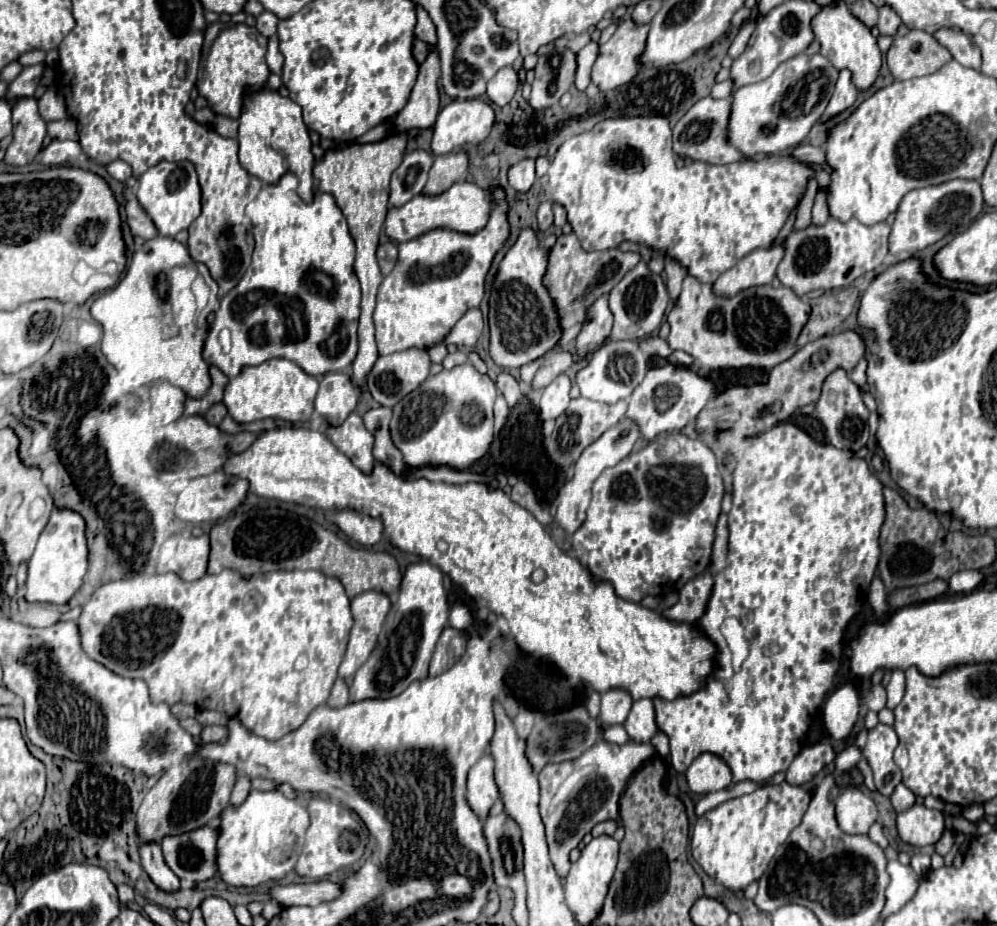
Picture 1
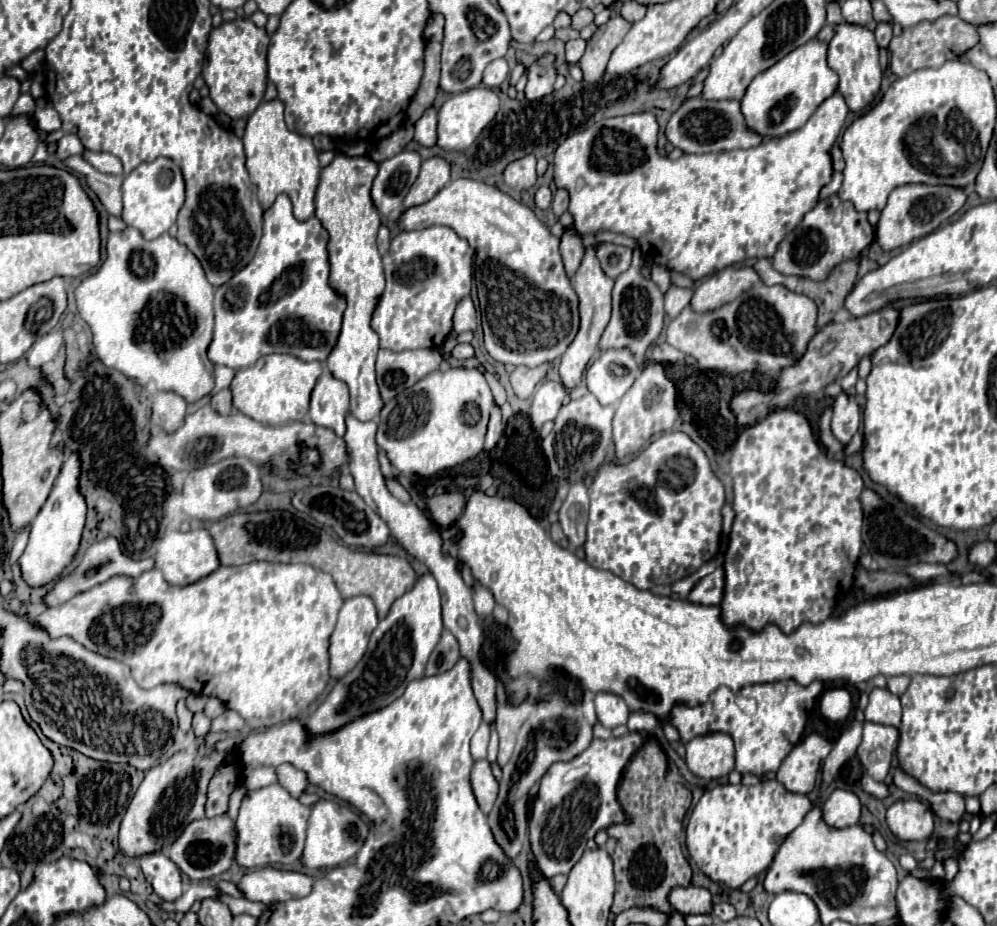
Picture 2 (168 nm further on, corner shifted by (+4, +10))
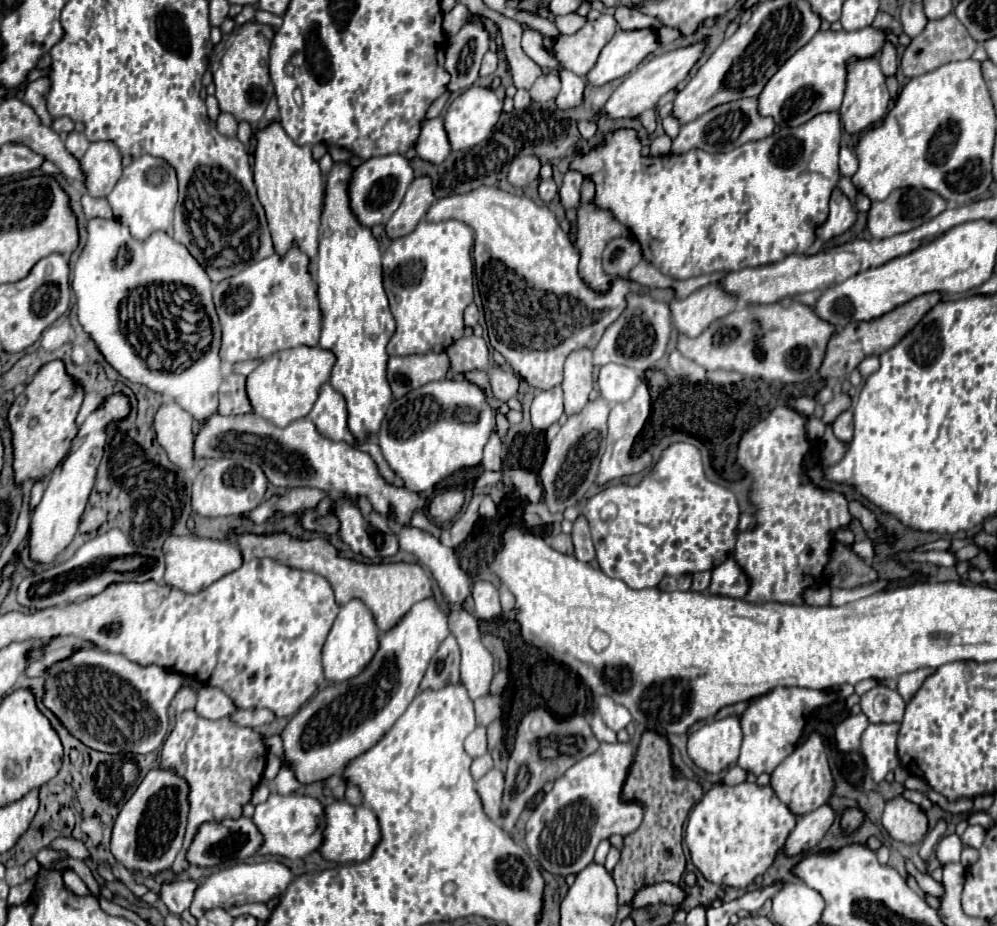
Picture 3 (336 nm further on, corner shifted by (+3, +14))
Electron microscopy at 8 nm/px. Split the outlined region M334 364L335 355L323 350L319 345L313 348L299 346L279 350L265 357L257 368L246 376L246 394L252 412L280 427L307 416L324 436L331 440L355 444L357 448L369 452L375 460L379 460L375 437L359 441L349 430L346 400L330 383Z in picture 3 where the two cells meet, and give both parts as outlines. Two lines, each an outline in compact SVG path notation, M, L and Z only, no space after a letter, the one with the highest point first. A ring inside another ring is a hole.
M319 345L279 350L265 357L246 376L246 394L252 412L280 427L307 416L317 401L321 385L330 383L334 364L335 355Z
M331 383L321 385L317 401L309 411L307 418L312 420L317 430L329 439L355 444L357 448L369 452L375 460L379 460L375 437L359 441L349 430L346 400L336 388L331 386Z

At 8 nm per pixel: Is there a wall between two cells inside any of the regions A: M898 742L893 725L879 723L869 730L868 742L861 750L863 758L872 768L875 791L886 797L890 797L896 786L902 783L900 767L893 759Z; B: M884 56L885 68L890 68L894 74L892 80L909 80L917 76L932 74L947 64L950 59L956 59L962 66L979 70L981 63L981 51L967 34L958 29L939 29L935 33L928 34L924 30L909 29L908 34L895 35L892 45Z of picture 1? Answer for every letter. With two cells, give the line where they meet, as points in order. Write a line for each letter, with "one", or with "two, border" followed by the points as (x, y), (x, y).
A: one
B: two, border (933, 34), (933, 37), (945, 47), (953, 58)

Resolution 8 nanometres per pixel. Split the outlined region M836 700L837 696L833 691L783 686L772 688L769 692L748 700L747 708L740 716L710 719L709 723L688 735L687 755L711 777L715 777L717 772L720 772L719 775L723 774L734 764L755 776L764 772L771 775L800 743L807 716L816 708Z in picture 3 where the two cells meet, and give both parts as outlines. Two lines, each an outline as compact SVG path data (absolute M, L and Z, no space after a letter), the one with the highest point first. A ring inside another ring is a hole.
M783 686L748 700L747 708L740 714L742 745L736 764L755 776L764 772L771 775L800 743L807 716L816 708L836 700L833 691Z
M740 716L721 720L710 719L693 734L688 735L686 752L690 760L715 777L736 764L742 745Z

